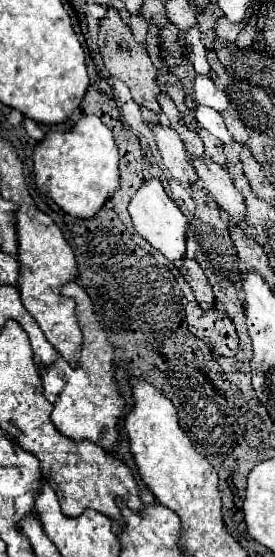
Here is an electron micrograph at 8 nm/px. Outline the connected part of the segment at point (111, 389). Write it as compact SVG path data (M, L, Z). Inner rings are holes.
M71 281L71 283L63 285L61 293L73 297L77 303L75 313L77 313L79 327L83 333L83 345L81 345L81 357L79 357L77 369L73 369L59 353L57 353L55 367L39 367L39 377L43 381L45 399L51 401L55 407L51 413L51 421L63 435L67 435L75 441L89 439L89 441L97 443L99 447L103 447L105 451L111 451L113 443L117 439L115 427L117 427L119 415L125 407L125 401L121 399L121 395L113 383L113 347L109 345L105 331L101 329L99 321L95 319L91 299L83 291L83 287L79 287L75 281Z

